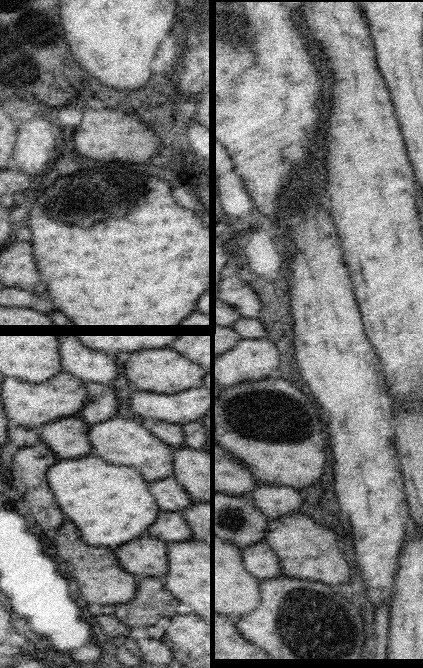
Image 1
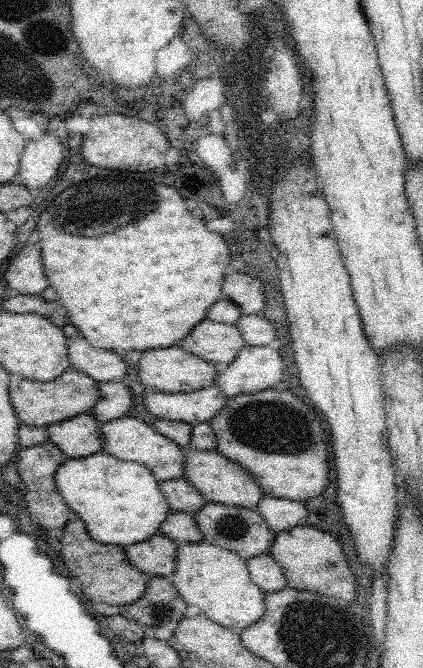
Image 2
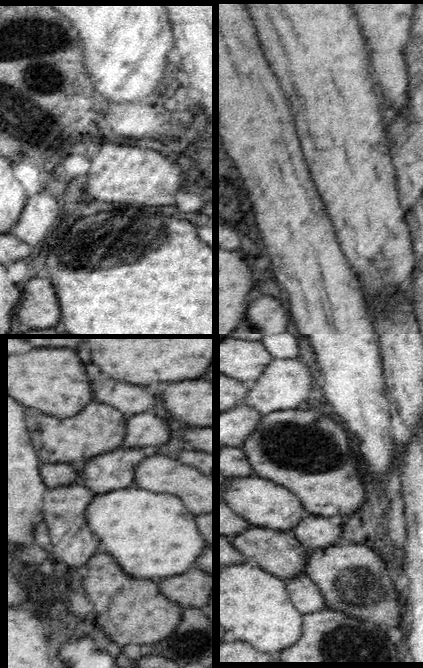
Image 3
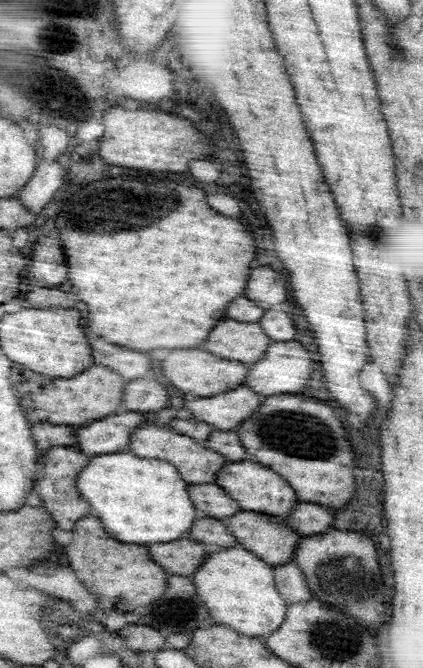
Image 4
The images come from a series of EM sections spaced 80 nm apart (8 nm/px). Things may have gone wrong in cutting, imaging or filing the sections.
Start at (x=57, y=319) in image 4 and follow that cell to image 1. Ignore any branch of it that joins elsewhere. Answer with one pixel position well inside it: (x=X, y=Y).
(x=18, y=347)

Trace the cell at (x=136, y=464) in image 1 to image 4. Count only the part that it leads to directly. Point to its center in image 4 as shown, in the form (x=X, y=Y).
(x=195, y=463)

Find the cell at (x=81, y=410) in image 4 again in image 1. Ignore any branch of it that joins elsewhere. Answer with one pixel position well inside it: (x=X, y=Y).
(x=27, y=404)

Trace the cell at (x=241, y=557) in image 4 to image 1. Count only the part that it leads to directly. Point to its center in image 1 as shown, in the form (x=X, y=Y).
(x=197, y=576)

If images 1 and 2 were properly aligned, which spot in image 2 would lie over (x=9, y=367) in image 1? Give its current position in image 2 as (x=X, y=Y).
(x=11, y=366)

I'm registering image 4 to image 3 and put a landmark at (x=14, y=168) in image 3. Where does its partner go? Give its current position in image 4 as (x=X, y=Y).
(x=22, y=128)

